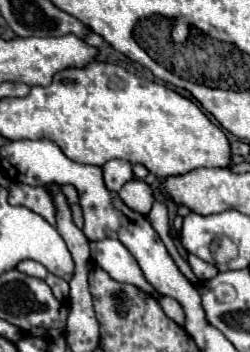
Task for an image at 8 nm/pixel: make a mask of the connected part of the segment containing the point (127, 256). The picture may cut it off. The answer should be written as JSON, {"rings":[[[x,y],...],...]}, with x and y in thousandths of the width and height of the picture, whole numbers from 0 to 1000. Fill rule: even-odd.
{"rings":[[[424,676],[392,688],[360,688],[360,710],[368,710],[368,739],[400,761],[416,761],[464,801],[536,807],[560,824],[608,835],[624,852],[648,847],[648,835],[624,830],[624,818],[576,790],[544,733],[504,710],[504,699],[480,682]]]}

